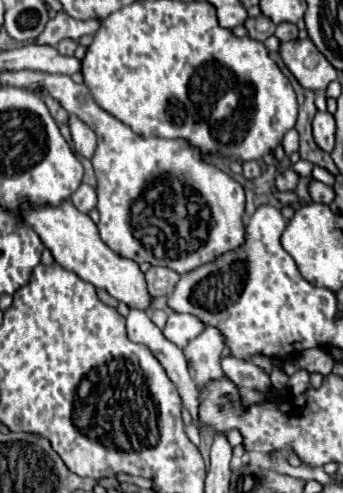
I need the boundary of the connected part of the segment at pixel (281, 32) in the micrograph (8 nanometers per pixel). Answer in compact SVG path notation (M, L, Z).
M280 23L274 33L280 41L292 41L298 37L298 27L294 23Z

